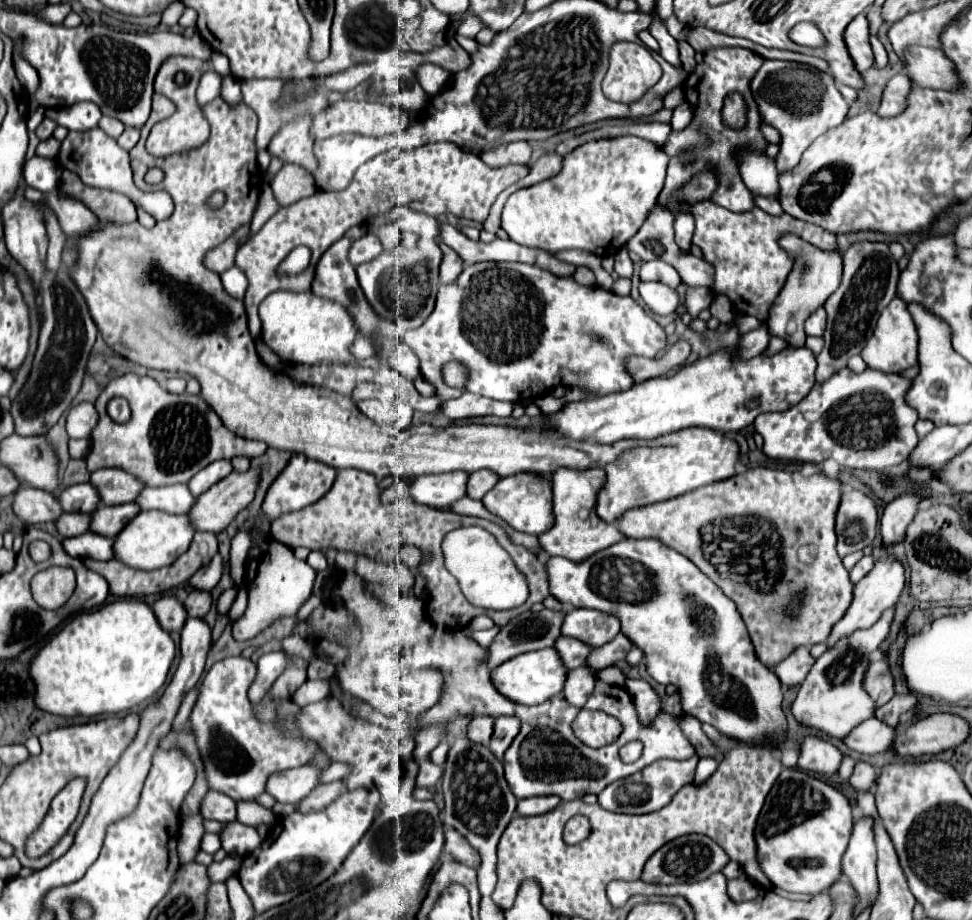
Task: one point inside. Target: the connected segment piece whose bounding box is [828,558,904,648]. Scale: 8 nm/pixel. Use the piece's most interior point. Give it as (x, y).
(880, 589)

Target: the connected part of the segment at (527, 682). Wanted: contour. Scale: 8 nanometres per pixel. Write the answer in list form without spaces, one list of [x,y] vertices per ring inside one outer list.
[[[546,648],[542,652],[526,652],[522,656],[514,656],[506,660],[504,664],[500,664],[490,672],[490,678],[494,688],[502,696],[510,698],[512,702],[530,706],[530,704],[542,704],[544,700],[562,692],[564,680],[566,680],[566,668],[562,666],[554,648]]]

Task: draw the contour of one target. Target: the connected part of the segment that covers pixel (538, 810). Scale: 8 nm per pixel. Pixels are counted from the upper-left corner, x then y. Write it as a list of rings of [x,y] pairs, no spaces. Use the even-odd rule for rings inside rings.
[[[538,796],[538,798],[526,798],[518,800],[516,812],[520,816],[534,816],[534,814],[544,814],[550,812],[550,808],[558,806],[558,796]]]

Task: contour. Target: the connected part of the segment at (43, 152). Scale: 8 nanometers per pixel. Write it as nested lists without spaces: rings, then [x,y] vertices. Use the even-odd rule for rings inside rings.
[[[50,136],[48,140],[44,140],[44,142],[40,142],[40,144],[38,144],[38,148],[36,148],[36,154],[38,154],[38,156],[56,158],[58,150],[60,150],[60,142],[58,142],[56,138],[52,138],[52,136]]]

